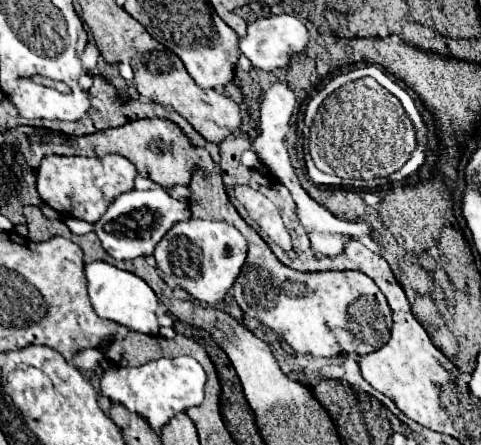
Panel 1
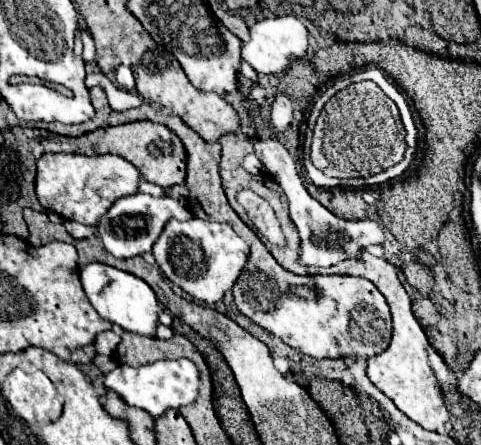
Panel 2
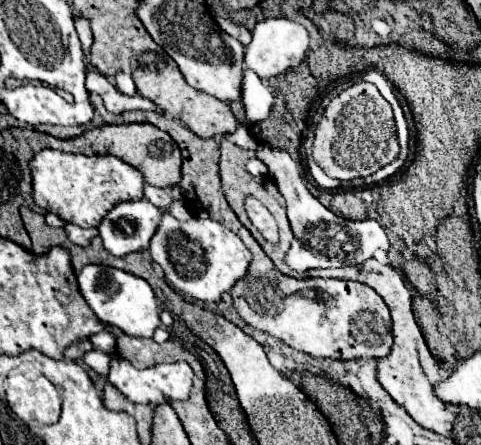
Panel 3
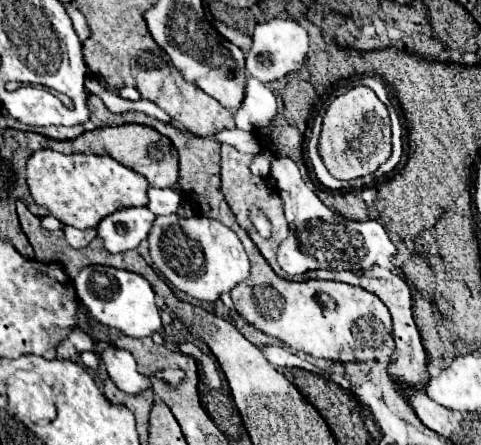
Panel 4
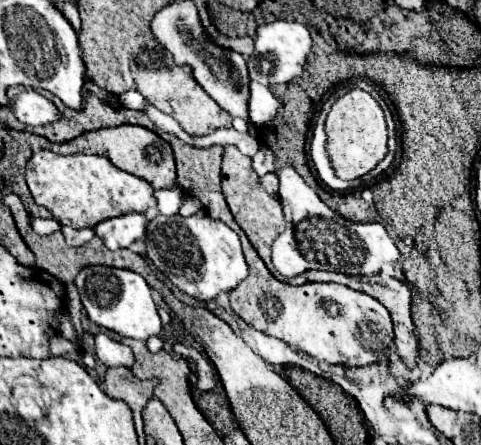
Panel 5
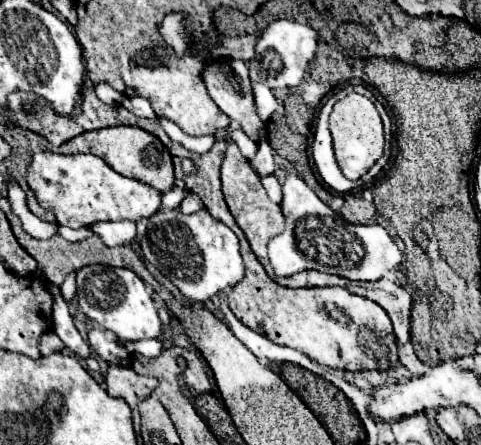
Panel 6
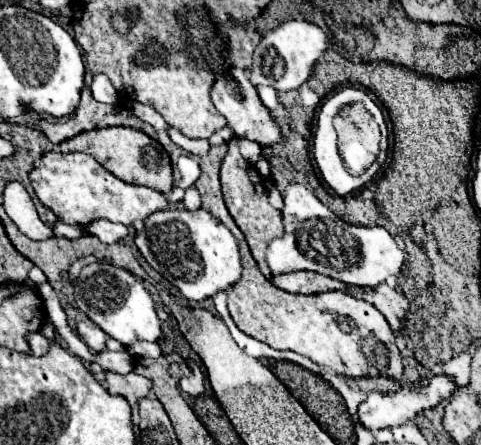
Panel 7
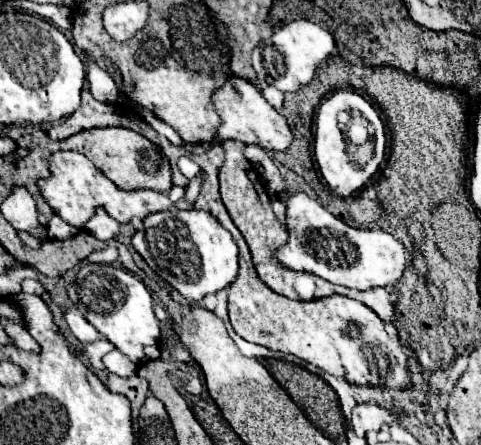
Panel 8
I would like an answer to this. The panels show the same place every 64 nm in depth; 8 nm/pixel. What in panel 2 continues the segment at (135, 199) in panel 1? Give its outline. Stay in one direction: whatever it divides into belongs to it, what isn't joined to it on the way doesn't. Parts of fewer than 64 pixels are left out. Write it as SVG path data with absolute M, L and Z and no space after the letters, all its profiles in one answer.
M134 194L134 196L126 196L120 198L112 204L112 208L106 212L106 216L102 216L102 220L98 222L98 234L102 238L104 248L116 256L116 258L132 258L144 252L152 250L152 244L156 242L156 238L160 236L164 224L168 220L190 220L192 212L188 210L188 206L180 200L174 200L170 196L162 196L162 198L154 198L148 194Z

